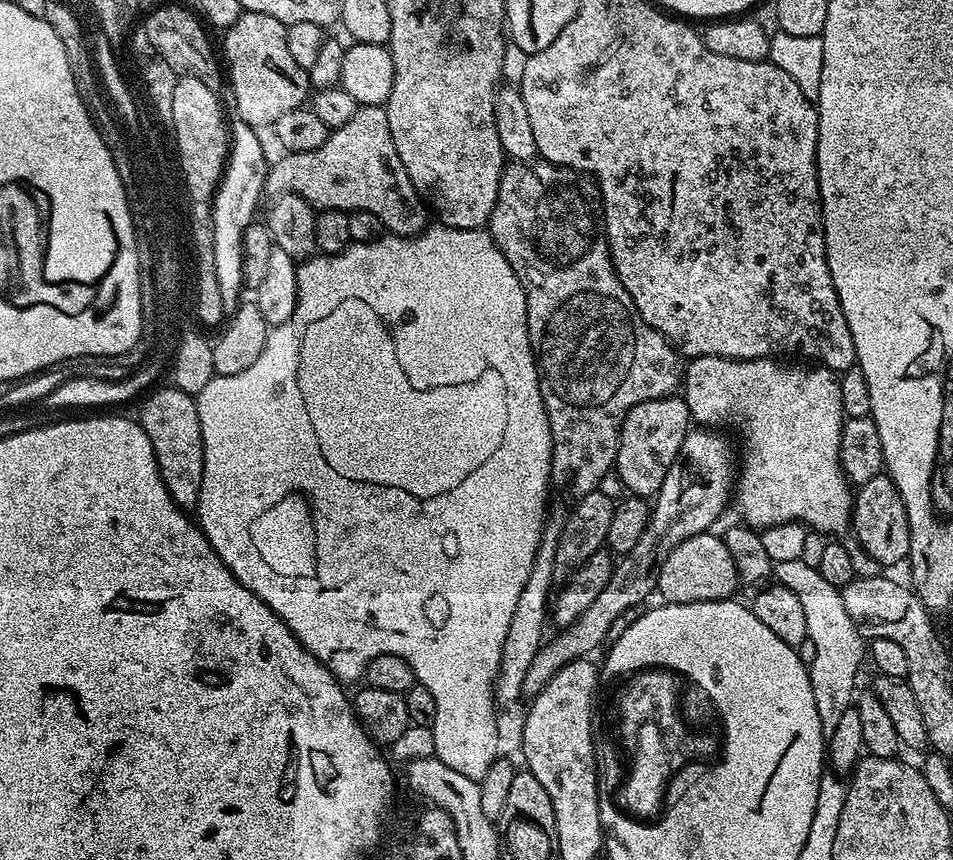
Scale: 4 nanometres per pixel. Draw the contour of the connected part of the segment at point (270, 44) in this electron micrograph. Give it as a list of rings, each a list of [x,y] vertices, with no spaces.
[[[241,11],[238,22],[223,33],[224,56],[228,59],[226,76],[232,79],[235,115],[254,129],[274,126],[282,114],[305,107],[310,96],[308,69],[298,66],[286,46],[287,24],[270,18],[270,14]]]

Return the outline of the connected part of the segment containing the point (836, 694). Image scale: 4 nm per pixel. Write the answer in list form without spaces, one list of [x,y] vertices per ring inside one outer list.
[[[778,561],[774,564],[775,583],[786,586],[806,613],[808,640],[813,646],[813,658],[808,664],[810,686],[814,690],[814,702],[818,706],[818,722],[822,722],[825,733],[832,733],[847,708],[853,707],[856,692],[856,675],[860,663],[866,660],[866,640],[860,629],[846,614],[840,589],[835,588],[814,566],[806,566],[804,561]]]

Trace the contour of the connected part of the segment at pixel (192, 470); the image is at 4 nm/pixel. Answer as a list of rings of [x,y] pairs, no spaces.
[[[175,386],[167,387],[157,387],[151,393],[153,396],[140,408],[138,423],[142,426],[146,438],[150,438],[156,465],[162,482],[168,487],[170,498],[179,508],[192,510],[200,502],[202,470],[204,469],[202,422],[198,418],[196,396],[193,393],[178,390]]]

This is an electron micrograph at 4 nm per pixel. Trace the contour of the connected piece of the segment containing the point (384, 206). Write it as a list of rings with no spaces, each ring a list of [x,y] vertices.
[[[378,104],[357,107],[341,128],[329,131],[318,150],[290,152],[281,157],[268,169],[269,193],[293,192],[317,210],[337,208],[346,213],[370,210],[393,236],[417,236],[429,227],[429,209],[410,182],[398,150],[394,150],[387,107]]]

